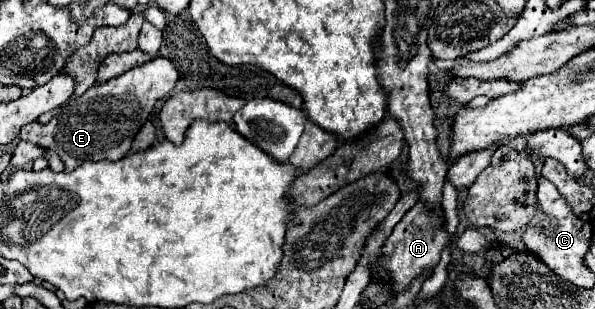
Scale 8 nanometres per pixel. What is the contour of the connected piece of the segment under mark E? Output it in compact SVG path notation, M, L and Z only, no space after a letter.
M157 56L109 82L93 84L83 96L71 98L49 124L31 122L21 128L19 136L21 140L57 152L65 164L65 172L75 170L87 160L121 160L129 152L131 140L139 128L147 122L153 104L167 96L177 80L179 72L173 68L171 60Z

